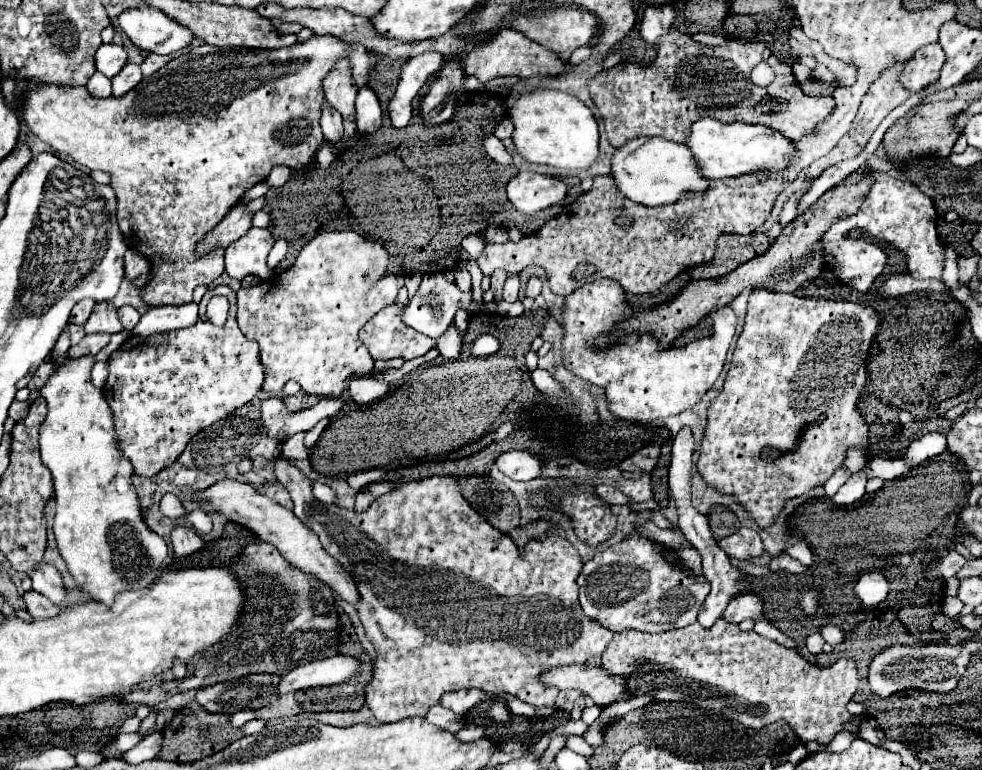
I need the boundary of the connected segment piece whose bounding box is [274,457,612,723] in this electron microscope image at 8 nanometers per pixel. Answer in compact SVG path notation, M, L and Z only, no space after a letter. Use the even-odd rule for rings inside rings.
M278 457L274 461L274 473L278 477L278 481L288 489L288 493L292 495L294 501L294 515L306 523L308 527L312 527L312 531L316 531L316 535L322 541L322 547L352 575L360 599L356 603L356 611L360 615L360 621L366 629L368 639L372 641L374 649L376 649L376 663L374 663L374 677L372 681L366 685L366 705L372 711L372 715L380 721L380 723L396 723L400 719L406 717L426 717L428 709L438 705L444 693L450 691L458 691L458 689L478 689L484 693L492 693L496 699L504 699L506 695L516 695L520 701L526 701L530 705L536 707L544 707L544 705L554 705L558 691L554 687L544 687L544 683L538 680L538 676L554 667L562 667L562 665L582 665L586 663L590 657L594 655L602 655L602 651L608 647L610 639L612 639L612 631L604 629L602 625L586 619L586 615L580 609L578 603L578 585L576 585L576 577L582 571L582 559L576 551L576 547L562 539L562 537L546 537L544 541L530 541L526 543L526 551L524 555L518 553L516 543L500 533L498 529L494 529L484 517L480 517L470 505L468 501L462 497L458 483L454 477L426 477L420 481L408 481L408 483L400 483L396 485L390 493L380 495L368 511L364 513L356 513L356 511L332 511L334 505L324 505L320 501L316 501L312 497L312 481L306 479L302 475L300 469L292 467L288 459Z

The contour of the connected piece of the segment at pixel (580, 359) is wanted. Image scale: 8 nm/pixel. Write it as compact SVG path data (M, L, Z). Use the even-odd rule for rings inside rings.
M598 279L564 297L566 335L562 349L566 357L566 369L598 387L604 387L610 411L622 419L646 423L694 407L716 383L724 367L724 359L736 331L734 311L730 307L712 311L712 335L688 343L682 349L674 347L674 351L658 351L658 343L654 343L654 339L648 335L634 335L634 339L626 339L626 343L620 343L618 347L594 351L592 339L606 331L614 331L614 323L618 323L622 315L630 315L630 311L632 307L624 301L622 287L612 279Z

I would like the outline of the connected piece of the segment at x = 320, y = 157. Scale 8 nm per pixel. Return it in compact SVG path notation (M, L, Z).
M323 145L316 154L316 161L324 171L330 170L330 165L332 165L332 161L338 157L338 155L334 152L337 151L335 147L332 145Z

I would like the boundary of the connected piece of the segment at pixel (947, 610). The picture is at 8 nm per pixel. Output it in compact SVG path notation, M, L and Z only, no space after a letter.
M946 596L942 603L942 612L947 617L958 615L964 607L964 603L957 597Z

